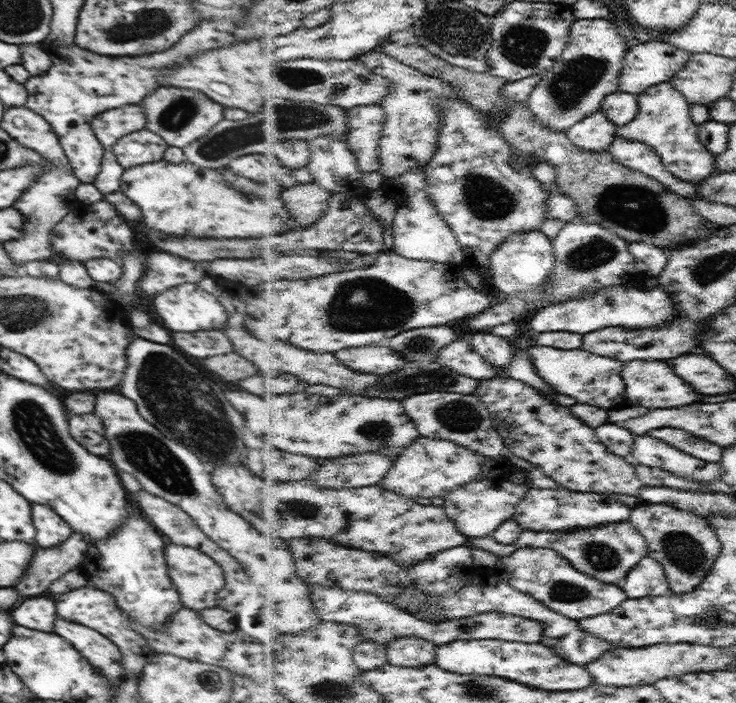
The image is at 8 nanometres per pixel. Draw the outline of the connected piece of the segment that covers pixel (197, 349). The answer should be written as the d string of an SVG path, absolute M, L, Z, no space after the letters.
M202 330L202 332L174 332L174 346L194 358L208 358L216 354L232 352L230 340L220 330Z

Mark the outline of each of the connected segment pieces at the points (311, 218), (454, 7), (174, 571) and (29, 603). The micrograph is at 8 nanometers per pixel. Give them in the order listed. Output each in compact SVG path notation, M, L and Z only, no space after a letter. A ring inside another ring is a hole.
M299 183L285 189L282 199L293 212L295 230L316 224L331 208L333 192L321 184Z
M446 1L430 7L429 12L420 18L413 29L428 50L448 62L482 73L491 71L489 52L493 47L493 20L480 10L470 8L466 2ZM445 10L448 15L444 14Z
M170 544L164 554L169 577L179 592L183 606L196 611L216 607L217 594L225 585L222 567L204 551L180 544Z
M36 596L24 600L14 612L12 618L16 624L32 628L32 630L44 630L44 632L54 632L54 620L56 620L56 608L54 602Z

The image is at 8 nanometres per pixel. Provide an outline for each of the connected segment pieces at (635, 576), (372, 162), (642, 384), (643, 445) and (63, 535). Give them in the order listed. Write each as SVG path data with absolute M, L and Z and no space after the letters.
M651 554L631 570L623 582L623 587L629 598L633 599L674 594L663 562L652 558Z
M362 105L349 109L351 134L348 144L359 158L363 174L380 172L381 142L383 140L387 112L383 105Z
M656 360L656 362L630 362L624 368L624 378L628 378L628 394L634 404L642 404L648 408L676 408L676 406L688 406L702 402L702 396L676 374L670 362Z
M642 436L632 456L636 456L640 464L658 466L674 472L680 478L690 478L698 482L714 480L718 476L718 466L720 466L714 462L704 462L654 436Z
M31 503L31 515L36 529L36 546L53 552L73 533L72 527L49 506Z

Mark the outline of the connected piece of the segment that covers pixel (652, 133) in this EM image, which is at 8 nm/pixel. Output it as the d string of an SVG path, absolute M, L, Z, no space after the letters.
M661 82L640 95L641 109L638 117L630 124L619 127L619 135L632 140L648 143L656 148L663 161L667 163L678 178L701 183L716 169L717 157L708 151L700 138L699 123L692 118L693 102L672 82Z

